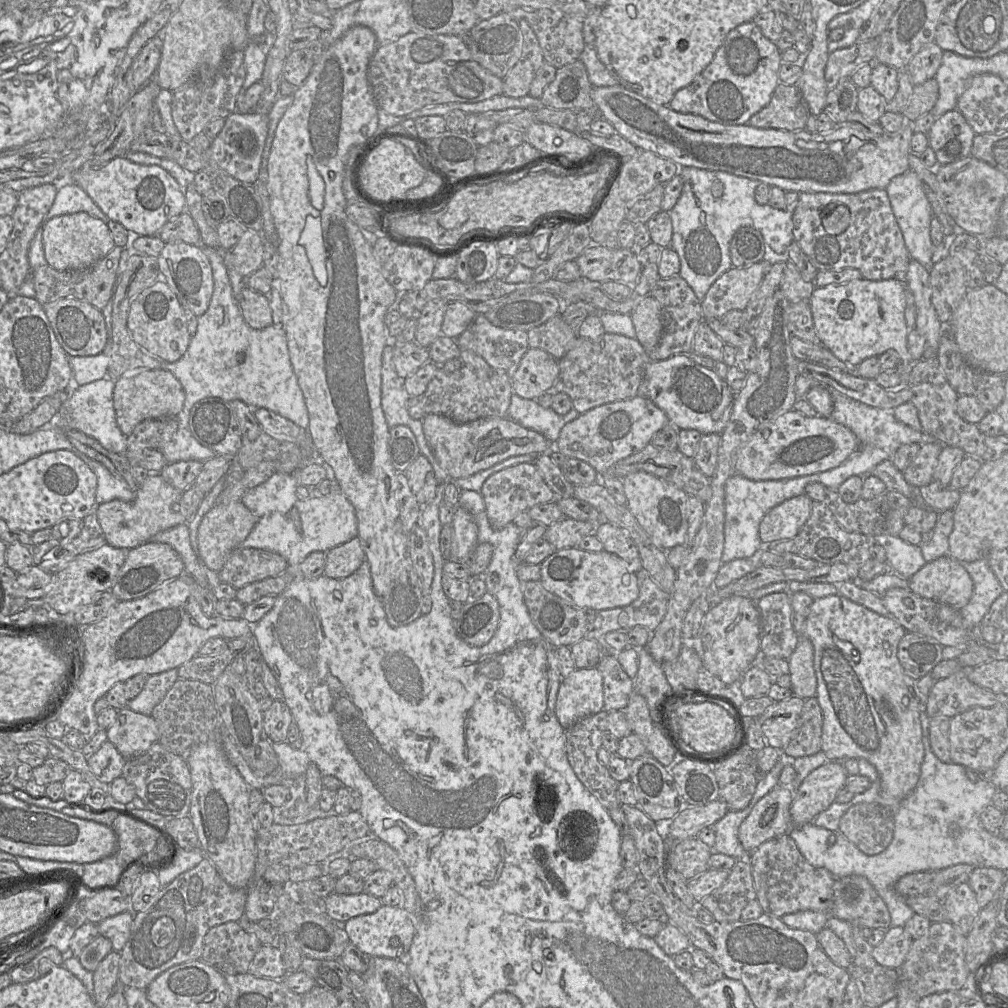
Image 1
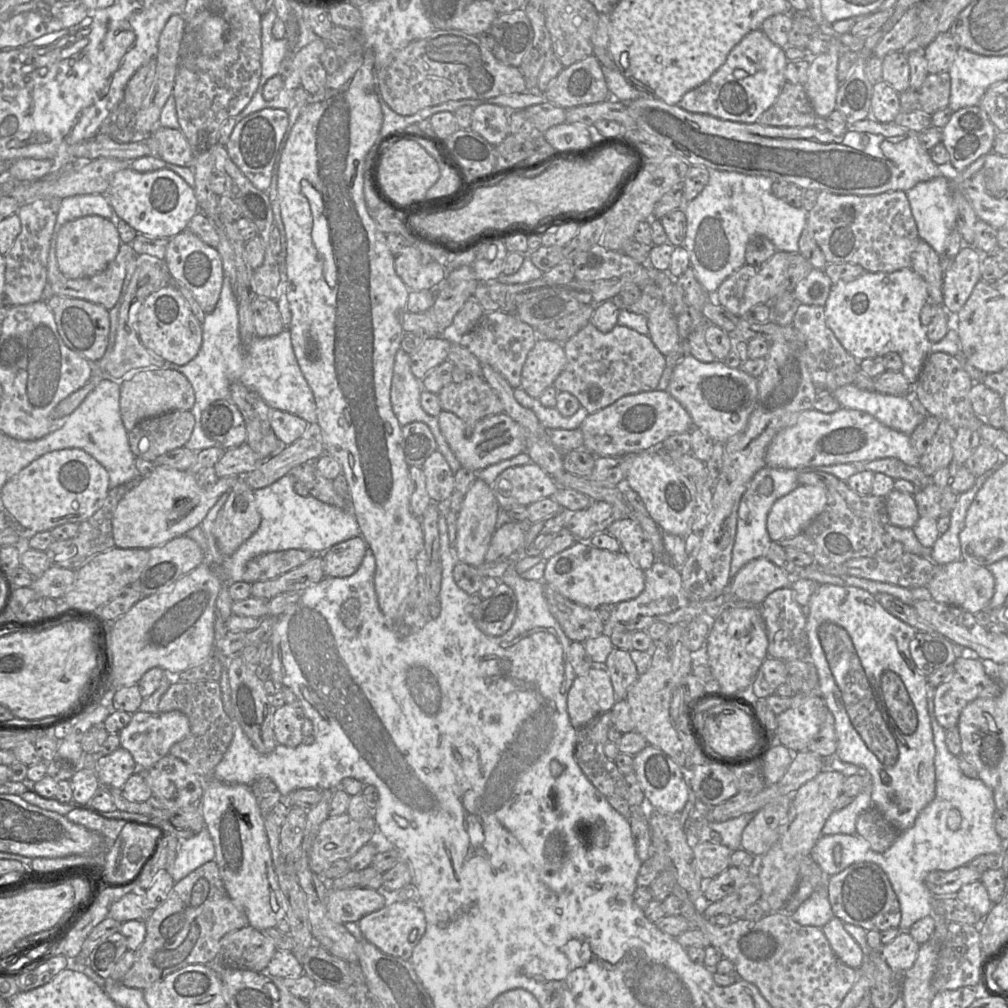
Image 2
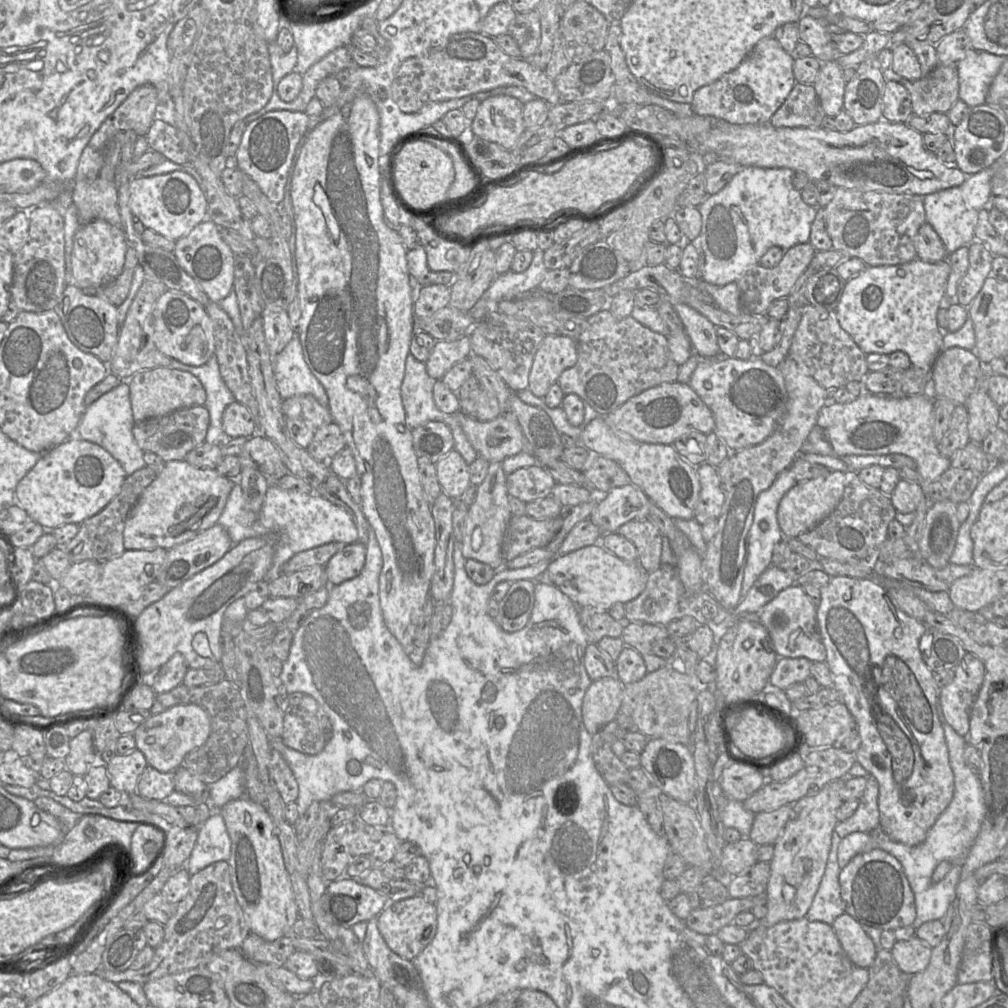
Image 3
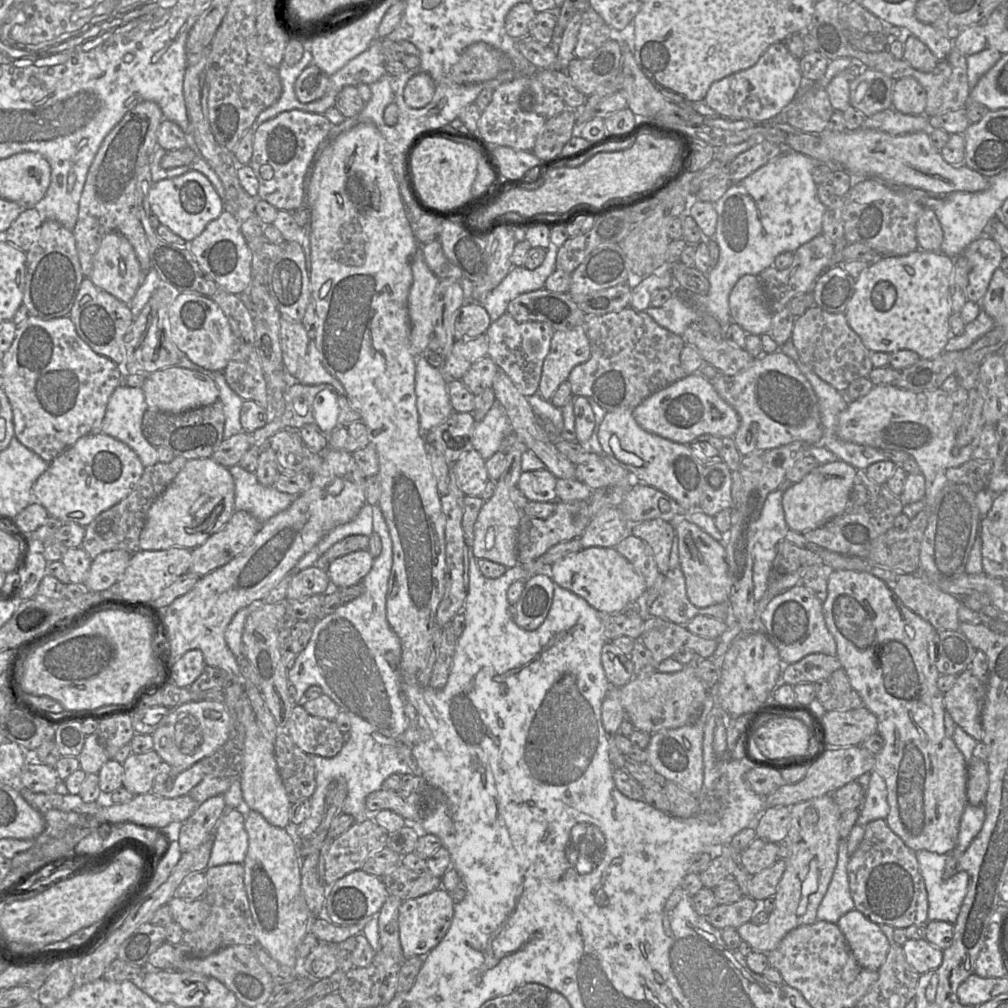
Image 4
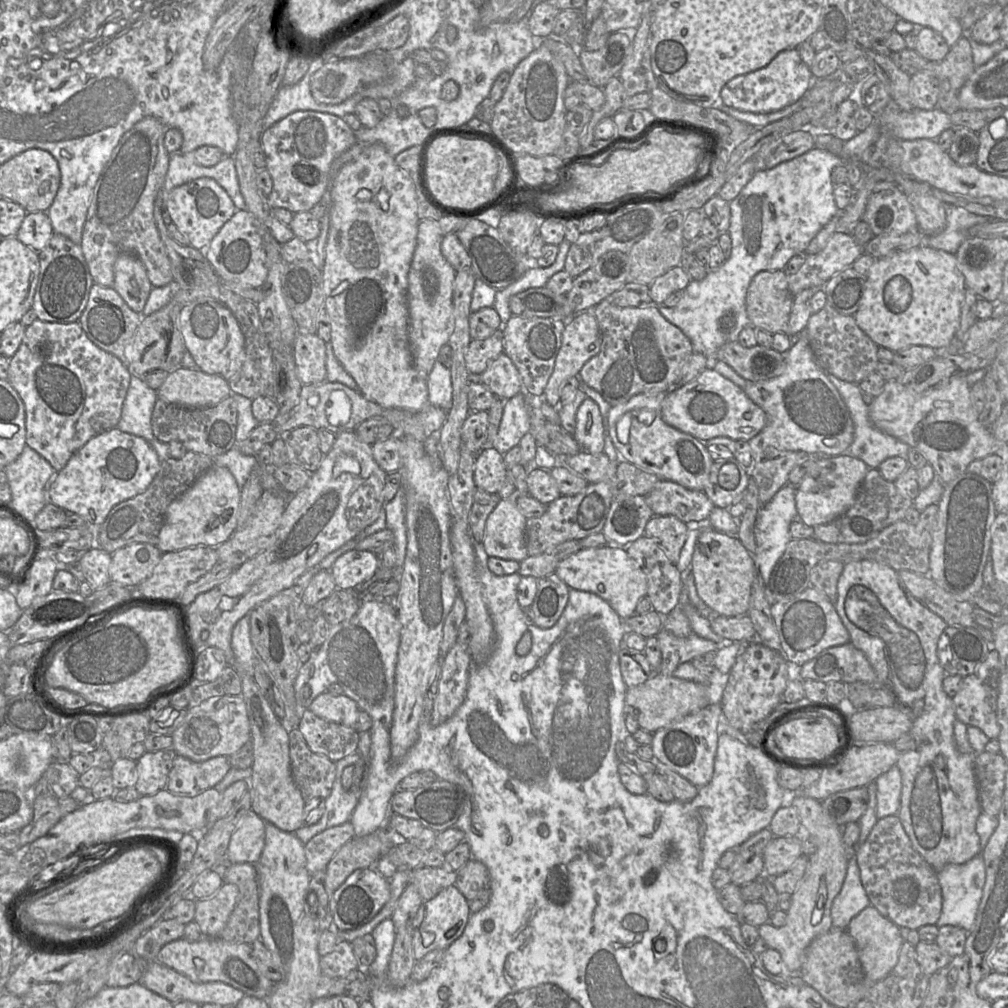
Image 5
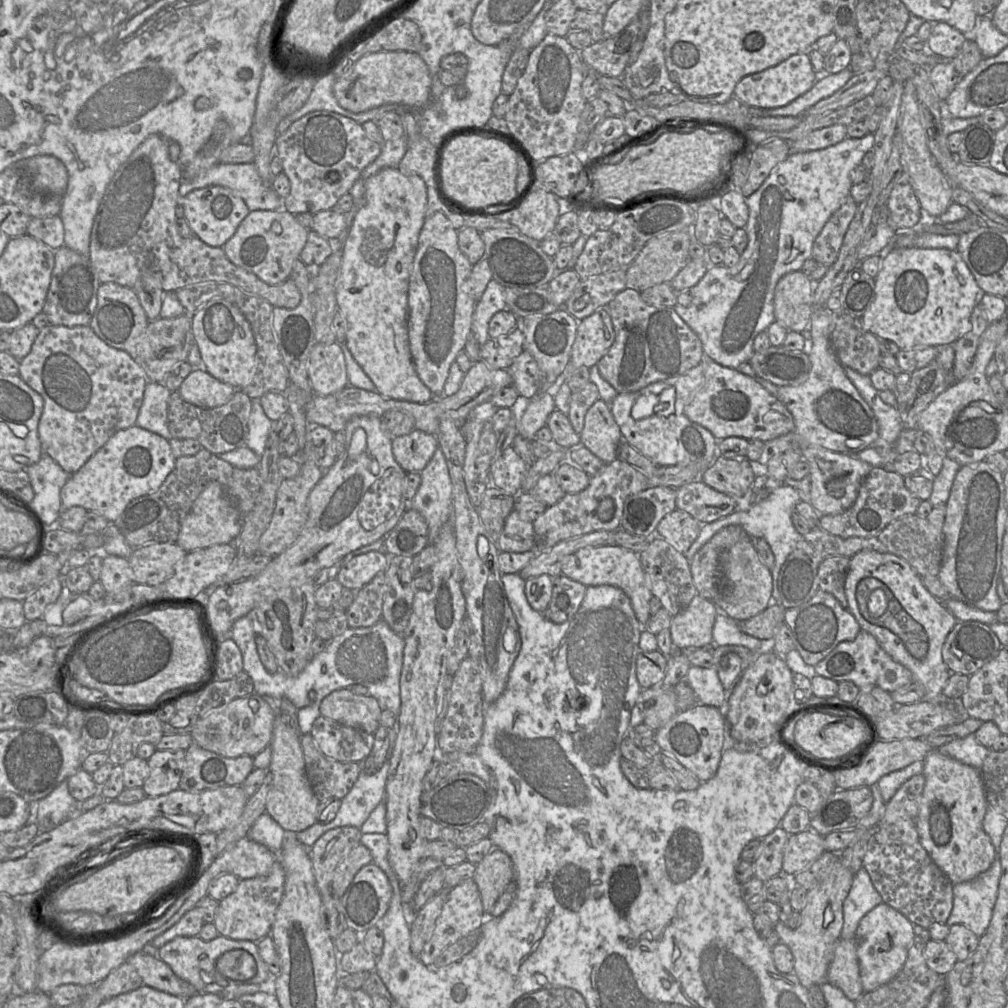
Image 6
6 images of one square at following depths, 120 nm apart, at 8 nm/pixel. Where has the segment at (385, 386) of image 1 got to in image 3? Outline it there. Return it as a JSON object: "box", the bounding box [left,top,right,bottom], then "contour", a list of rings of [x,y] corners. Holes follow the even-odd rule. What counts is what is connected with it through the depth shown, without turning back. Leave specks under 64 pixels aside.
{"box":[401,354,479,465],"contour":[[[409,354],[406,358],[405,374],[401,385],[401,399],[406,415],[406,425],[412,430],[430,421],[445,423],[451,429],[454,438],[454,450],[460,453],[465,462],[469,465],[479,457],[478,453],[462,431],[456,413],[446,414],[440,411],[435,405],[433,398],[435,382],[436,380],[428,375],[425,363],[420,362],[413,355]]]}

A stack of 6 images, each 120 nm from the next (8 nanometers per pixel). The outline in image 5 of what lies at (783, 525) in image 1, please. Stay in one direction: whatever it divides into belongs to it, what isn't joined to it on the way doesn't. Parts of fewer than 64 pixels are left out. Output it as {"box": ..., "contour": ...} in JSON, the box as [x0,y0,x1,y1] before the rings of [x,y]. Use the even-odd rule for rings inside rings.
{"box":[796,455,869,526],"contour":[[[846,455],[822,456],[796,486],[797,518],[808,526],[826,524],[845,513],[853,504],[869,468],[862,460]]]}

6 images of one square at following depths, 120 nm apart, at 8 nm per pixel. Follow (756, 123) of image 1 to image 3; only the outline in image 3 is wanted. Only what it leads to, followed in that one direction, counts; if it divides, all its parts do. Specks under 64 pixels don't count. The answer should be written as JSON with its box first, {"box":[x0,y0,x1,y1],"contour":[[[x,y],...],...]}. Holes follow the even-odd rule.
{"box":[769,82,825,128],"contour":[[[796,82],[769,124],[774,127],[818,128],[825,116],[813,84]]]}

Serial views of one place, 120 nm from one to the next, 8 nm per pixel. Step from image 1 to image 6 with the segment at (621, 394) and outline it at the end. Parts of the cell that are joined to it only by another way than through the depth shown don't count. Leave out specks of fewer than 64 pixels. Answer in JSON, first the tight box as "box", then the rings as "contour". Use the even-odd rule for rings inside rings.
{"box":[596,287,704,393],"contour":[[[626,287],[605,306],[605,309],[612,320],[615,340],[596,366],[602,378],[617,393],[635,392],[651,383],[679,376],[703,361],[704,352],[699,337],[672,307],[649,305],[642,300],[639,291]]]}

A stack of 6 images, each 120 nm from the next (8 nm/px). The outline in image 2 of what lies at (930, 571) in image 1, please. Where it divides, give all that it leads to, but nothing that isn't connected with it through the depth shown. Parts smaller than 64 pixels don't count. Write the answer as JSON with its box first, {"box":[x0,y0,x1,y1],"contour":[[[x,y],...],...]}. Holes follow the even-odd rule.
{"box":[926,560,995,615],"contour":[[[959,560],[940,565],[926,587],[937,603],[956,606],[975,615],[992,599],[995,579],[988,568]]]}

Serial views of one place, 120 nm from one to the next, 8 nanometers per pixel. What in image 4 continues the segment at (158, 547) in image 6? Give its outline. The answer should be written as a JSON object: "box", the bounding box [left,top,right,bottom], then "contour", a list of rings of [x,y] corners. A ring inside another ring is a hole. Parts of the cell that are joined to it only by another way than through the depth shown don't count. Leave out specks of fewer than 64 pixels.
{"box":[85,550,133,591],"contour":[[[125,550],[104,552],[92,559],[85,587],[89,591],[108,591],[122,577],[133,553]]]}

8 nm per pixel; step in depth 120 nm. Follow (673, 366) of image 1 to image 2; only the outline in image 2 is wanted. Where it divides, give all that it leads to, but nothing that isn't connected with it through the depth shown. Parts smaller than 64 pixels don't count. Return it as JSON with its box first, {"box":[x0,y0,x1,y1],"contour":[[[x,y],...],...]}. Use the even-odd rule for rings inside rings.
{"box":[666,354,757,444],"contour":[[[687,354],[674,367],[666,391],[687,410],[694,428],[725,444],[747,426],[757,403],[757,384],[757,378],[739,367],[729,368],[722,361],[704,363]]]}

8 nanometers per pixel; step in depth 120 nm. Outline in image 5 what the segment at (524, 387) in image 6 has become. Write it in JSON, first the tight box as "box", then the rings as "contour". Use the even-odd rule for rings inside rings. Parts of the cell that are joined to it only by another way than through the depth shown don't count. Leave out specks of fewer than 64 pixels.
{"box":[472,353,524,399],"contour":[[[504,353],[472,379],[478,380],[500,399],[510,399],[524,392],[517,368]]]}

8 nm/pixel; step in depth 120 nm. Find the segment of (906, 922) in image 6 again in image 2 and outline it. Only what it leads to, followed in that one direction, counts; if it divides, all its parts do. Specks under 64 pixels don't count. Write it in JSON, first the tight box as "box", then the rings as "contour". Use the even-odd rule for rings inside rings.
{"box":[822,917,864,969],"contour":[[[833,917],[822,931],[836,956],[847,966],[858,969],[864,959],[864,953],[855,939],[844,928],[844,922]]]}

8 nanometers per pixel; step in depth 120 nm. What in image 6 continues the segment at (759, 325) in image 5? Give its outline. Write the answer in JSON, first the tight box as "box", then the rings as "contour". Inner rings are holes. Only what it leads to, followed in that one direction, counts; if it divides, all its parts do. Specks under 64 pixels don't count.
{"box":[774,271,813,331],"contour":[[[792,271],[778,281],[774,293],[775,320],[788,331],[803,331],[810,323],[813,281],[801,271]]]}

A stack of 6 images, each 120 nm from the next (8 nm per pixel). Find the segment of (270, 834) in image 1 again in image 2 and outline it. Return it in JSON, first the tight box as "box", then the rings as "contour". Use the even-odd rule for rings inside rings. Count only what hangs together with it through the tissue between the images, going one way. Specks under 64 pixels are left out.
{"box":[310,813,378,875],"contour":[[[347,813],[329,816],[320,826],[310,852],[310,866],[322,875],[337,860],[348,860],[370,843],[378,831],[374,818],[354,819]]]}

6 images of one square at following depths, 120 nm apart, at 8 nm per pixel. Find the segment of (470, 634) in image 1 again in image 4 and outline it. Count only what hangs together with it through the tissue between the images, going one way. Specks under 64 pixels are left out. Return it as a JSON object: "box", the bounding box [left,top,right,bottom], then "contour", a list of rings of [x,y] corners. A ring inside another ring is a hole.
{"box":[510,573,555,630],"contour":[[[547,573],[533,574],[515,604],[510,606],[513,621],[523,630],[539,628],[551,608],[555,583]]]}

